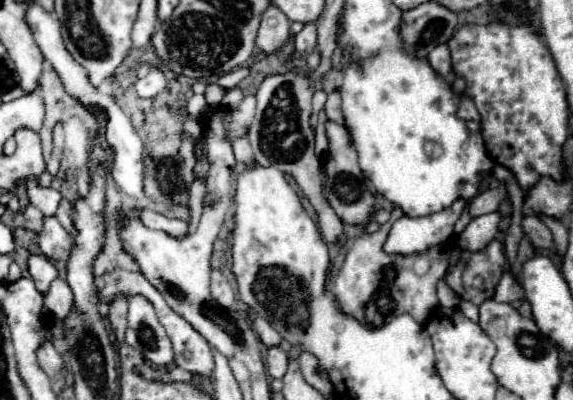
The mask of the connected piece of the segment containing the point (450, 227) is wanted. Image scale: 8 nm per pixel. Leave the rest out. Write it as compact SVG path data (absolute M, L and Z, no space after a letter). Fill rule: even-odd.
M458 199L452 207L426 215L426 217L400 217L394 221L388 239L384 243L384 251L390 255L414 255L424 253L430 247L440 247L454 239L454 223L464 211L466 201Z

